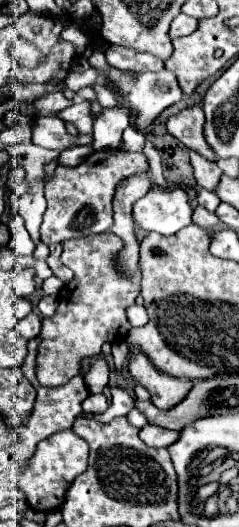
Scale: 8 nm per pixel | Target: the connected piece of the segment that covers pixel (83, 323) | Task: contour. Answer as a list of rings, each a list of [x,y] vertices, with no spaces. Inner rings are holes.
[[[114,233],[64,241],[60,259],[74,271],[74,279],[62,287],[54,317],[42,319],[36,363],[36,377],[42,387],[60,387],[68,383],[80,373],[84,359],[100,355],[100,347],[108,341],[110,333],[112,341],[126,339],[130,331],[126,309],[134,305],[140,295],[140,287],[130,277],[122,277],[112,263],[112,257],[120,251],[120,245],[122,239]]]

